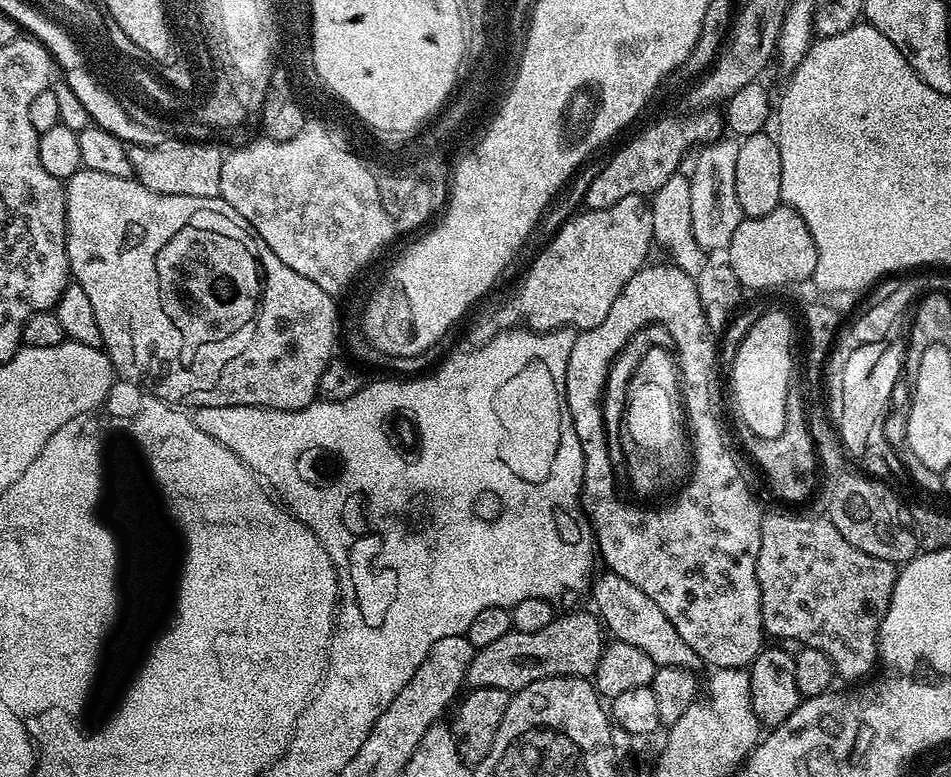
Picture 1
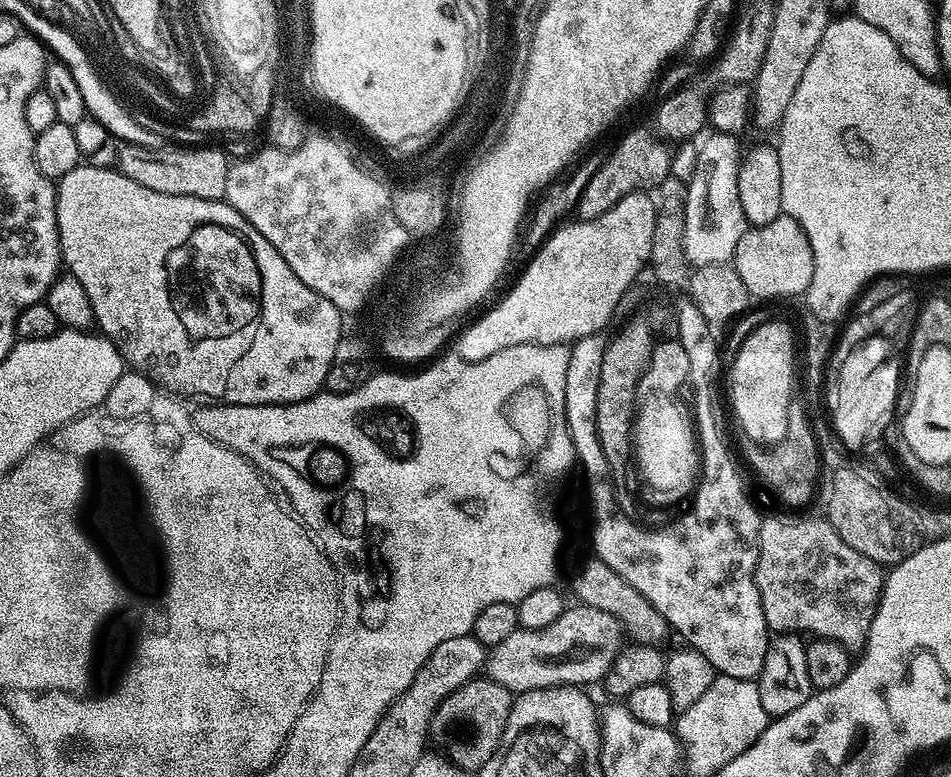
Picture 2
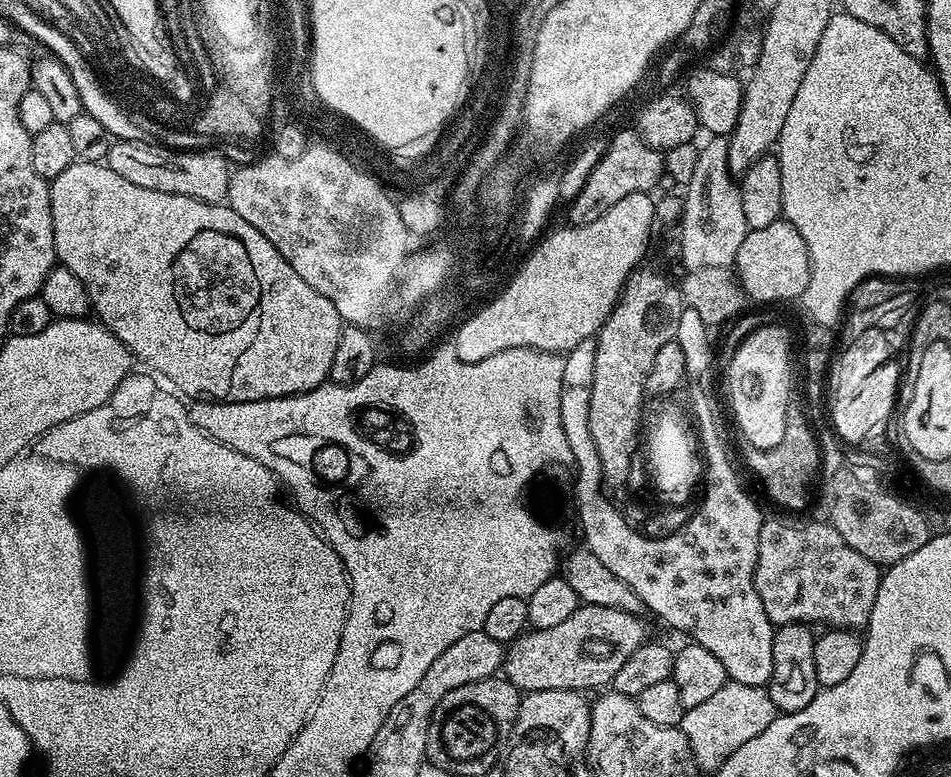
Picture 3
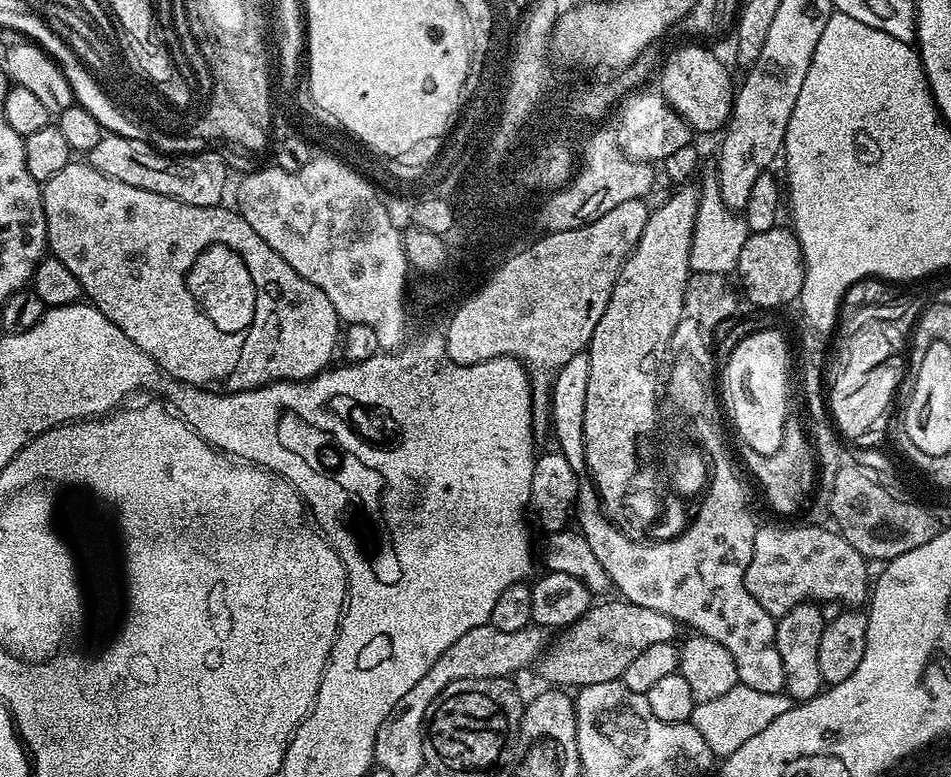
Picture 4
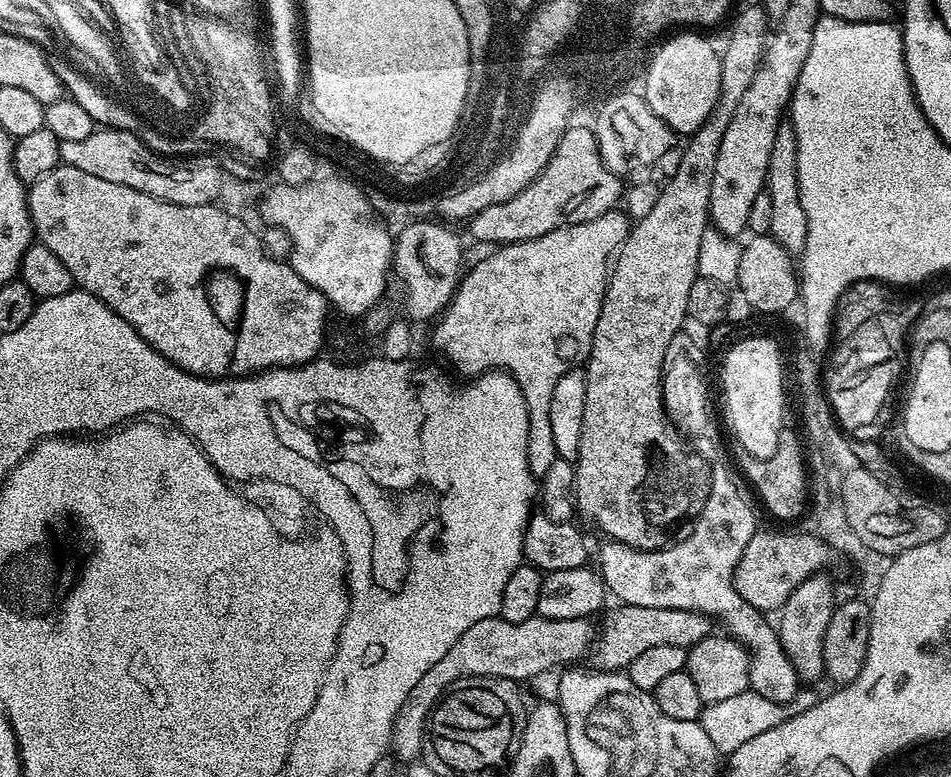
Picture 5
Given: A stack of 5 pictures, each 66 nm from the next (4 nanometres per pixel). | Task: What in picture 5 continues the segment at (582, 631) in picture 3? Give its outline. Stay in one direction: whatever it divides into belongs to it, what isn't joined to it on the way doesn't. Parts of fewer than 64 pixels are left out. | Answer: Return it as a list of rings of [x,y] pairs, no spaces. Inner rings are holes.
[[[620,604],[604,620],[604,625],[599,625],[594,636],[594,647],[591,649],[591,667],[605,672],[614,672],[627,669],[638,654],[650,650],[653,646],[682,646],[690,649],[698,642],[702,642],[713,631],[714,624],[709,617],[703,616],[701,612],[694,610],[676,610],[674,608],[663,608],[662,606],[634,606],[633,604]]]

